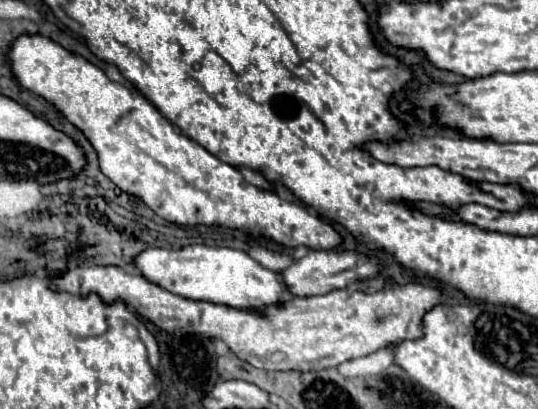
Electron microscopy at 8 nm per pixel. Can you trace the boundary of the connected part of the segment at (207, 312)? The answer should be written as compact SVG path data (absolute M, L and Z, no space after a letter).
M77 266L67 270L61 278L53 280L57 290L69 290L73 294L89 294L97 292L105 302L113 302L121 298L131 310L141 314L143 318L151 320L161 330L171 334L201 334L213 336L223 340L241 360L249 362L255 368L263 370L323 370L331 366L339 366L345 360L353 360L359 356L373 354L381 348L393 348L405 340L417 340L423 336L423 316L431 308L443 304L443 292L435 286L425 286L421 282L409 284L387 284L377 292L365 292L361 286L333 290L323 296L305 296L305 298L291 298L285 302L281 310L273 310L269 318L261 318L261 314L249 314L249 310L233 310L229 306L219 306L211 302L197 302L183 296L177 296L153 282L149 282L139 270L133 266L119 268L119 266Z

